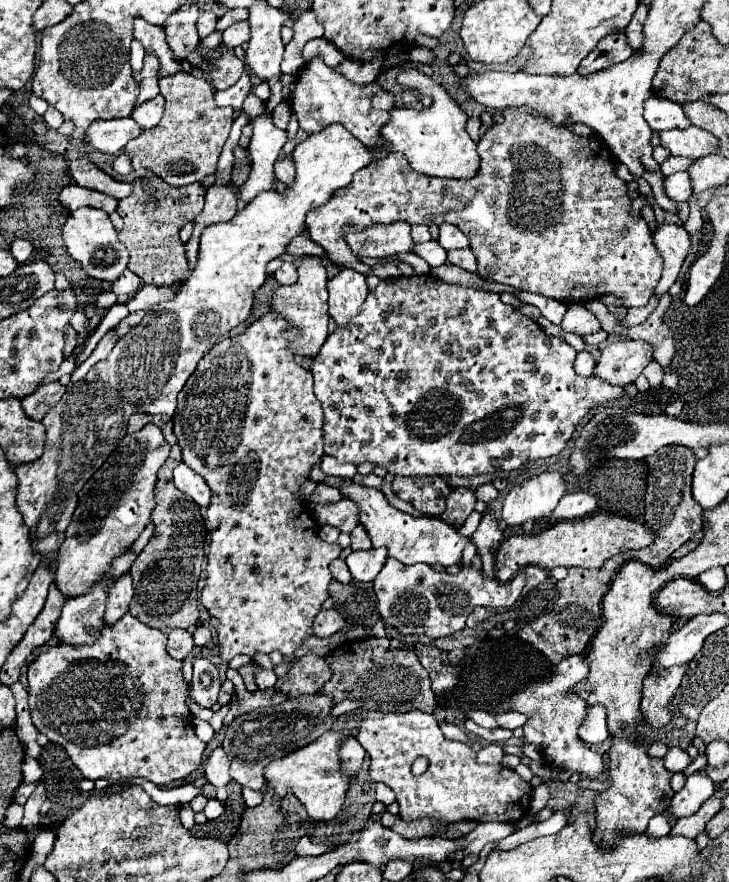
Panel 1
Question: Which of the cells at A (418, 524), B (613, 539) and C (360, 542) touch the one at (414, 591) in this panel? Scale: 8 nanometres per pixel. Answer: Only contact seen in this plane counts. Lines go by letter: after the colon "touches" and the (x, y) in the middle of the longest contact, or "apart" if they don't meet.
A: touches (408, 564)
B: touches (509, 579)
C: apart

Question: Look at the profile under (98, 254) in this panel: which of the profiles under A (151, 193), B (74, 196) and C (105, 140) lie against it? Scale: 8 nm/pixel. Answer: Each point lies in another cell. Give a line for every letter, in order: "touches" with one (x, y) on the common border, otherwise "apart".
A: touches (126, 248)
B: touches (92, 207)
C: apart

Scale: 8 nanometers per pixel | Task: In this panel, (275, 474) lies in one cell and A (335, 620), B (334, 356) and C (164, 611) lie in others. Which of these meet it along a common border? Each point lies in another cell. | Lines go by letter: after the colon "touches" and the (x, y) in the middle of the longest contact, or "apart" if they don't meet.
A: touches (314, 620)
B: touches (321, 408)
C: touches (176, 438)

